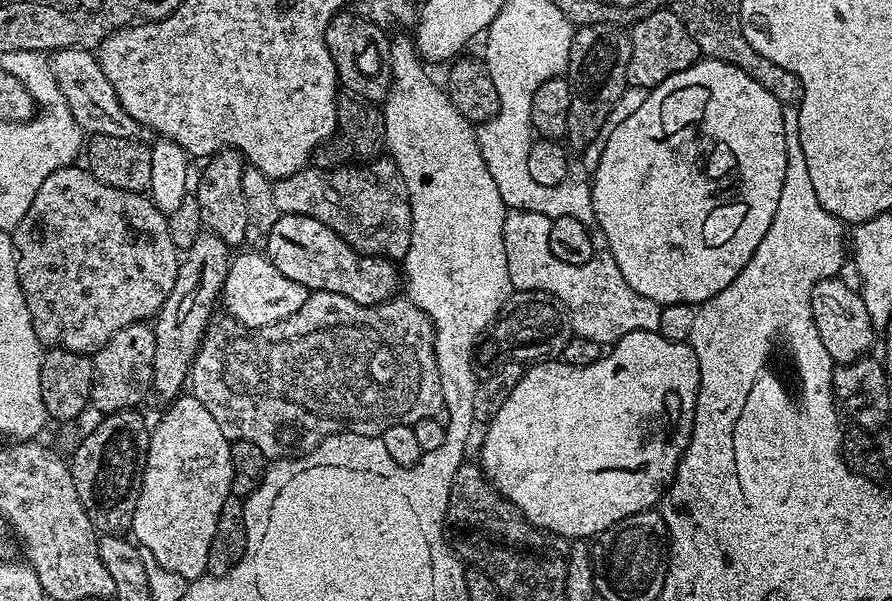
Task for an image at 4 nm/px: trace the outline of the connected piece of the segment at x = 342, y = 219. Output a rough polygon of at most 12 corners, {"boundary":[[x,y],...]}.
{"boundary":[[395,160],[272,181],[281,214],[403,261],[411,202]]}

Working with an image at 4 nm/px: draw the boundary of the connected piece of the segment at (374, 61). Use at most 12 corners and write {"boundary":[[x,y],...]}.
{"boundary":[[341,10],[326,46],[349,93],[386,88],[389,37],[367,15]]}

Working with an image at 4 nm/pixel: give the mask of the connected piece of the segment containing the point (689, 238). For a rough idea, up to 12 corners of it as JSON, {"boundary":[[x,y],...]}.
{"boundary":[[721,60],[651,89],[590,185],[622,278],[705,304],[786,178],[784,105]]}

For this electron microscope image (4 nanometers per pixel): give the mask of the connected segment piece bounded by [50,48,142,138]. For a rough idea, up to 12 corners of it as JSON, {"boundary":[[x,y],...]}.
{"boundary":[[95,51],[51,53],[54,78],[81,130],[136,138]]}

